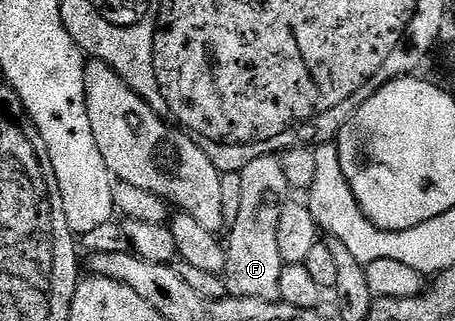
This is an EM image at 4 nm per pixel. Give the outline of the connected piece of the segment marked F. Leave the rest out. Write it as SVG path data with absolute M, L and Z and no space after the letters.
M255 155L248 166L241 171L243 186L241 187L240 212L234 224L229 225L230 240L225 241L226 246L226 270L224 279L226 291L231 297L256 298L257 300L277 301L280 297L280 274L283 270L283 262L280 258L280 246L276 243L276 226L280 223L280 210L288 200L288 189L281 159L275 156Z

